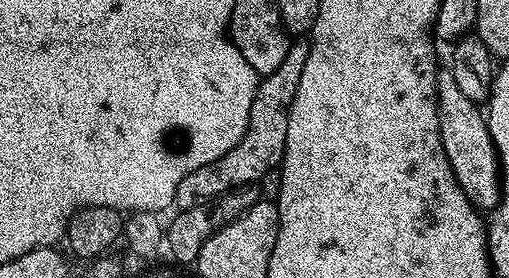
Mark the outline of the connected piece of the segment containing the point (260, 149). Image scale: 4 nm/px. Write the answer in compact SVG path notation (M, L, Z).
M291 41L288 56L284 56L284 64L280 64L276 72L265 75L259 81L258 91L252 100L252 112L246 131L236 144L236 148L229 150L224 156L220 156L220 160L212 164L204 164L204 168L188 172L188 176L180 180L174 197L175 211L187 210L196 204L210 202L213 198L219 198L224 192L249 182L261 183L262 177L270 170L279 169L286 147L292 100L296 100L296 88L300 88L300 76L304 72L304 64L308 61L309 55L309 41Z

